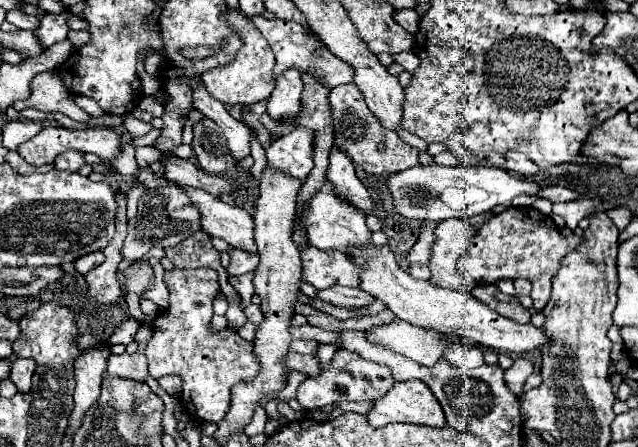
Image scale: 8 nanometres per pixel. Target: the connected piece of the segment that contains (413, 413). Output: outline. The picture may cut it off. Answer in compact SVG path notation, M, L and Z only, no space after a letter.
M422 381L396 383L384 399L372 403L366 417L372 427L384 427L388 423L416 423L428 427L446 425L440 403Z

